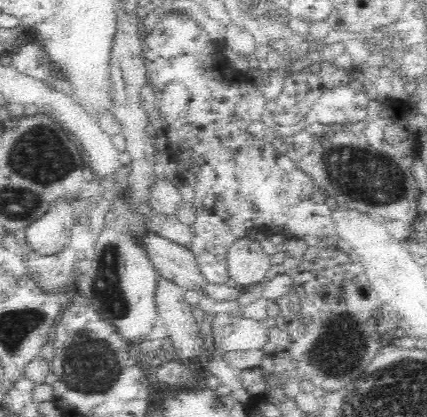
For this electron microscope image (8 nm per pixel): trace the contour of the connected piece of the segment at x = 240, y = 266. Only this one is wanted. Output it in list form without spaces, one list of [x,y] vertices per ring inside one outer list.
[[[258,235],[239,238],[227,252],[231,283],[236,287],[265,282],[281,266],[284,251]]]

